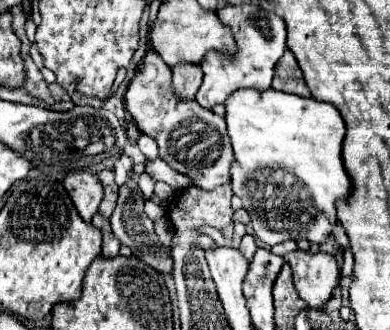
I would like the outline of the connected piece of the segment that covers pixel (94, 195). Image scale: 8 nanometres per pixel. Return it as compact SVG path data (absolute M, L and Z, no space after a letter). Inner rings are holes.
M75 171L63 179L63 187L69 193L69 197L71 197L73 205L77 207L79 215L83 217L83 221L91 223L91 217L95 215L95 211L99 209L99 203L103 199L103 189L101 189L99 177L89 171Z

